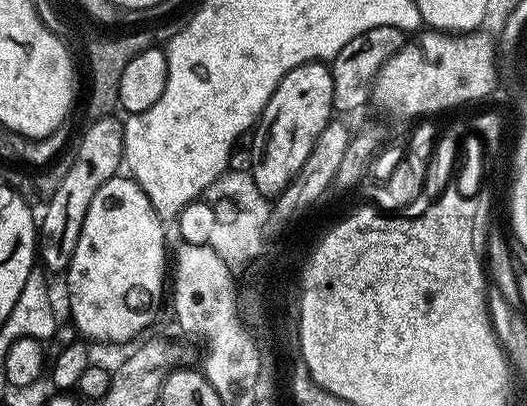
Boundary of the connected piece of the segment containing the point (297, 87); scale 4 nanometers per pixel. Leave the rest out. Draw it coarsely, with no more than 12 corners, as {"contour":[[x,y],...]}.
{"contour":[[317,61],[277,83],[249,142],[251,175],[278,195],[333,120]]}

